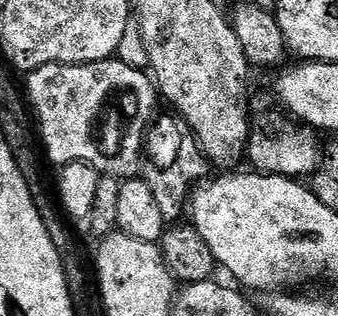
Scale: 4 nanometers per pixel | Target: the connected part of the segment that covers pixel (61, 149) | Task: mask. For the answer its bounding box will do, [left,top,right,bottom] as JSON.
[25,57,161,181]

